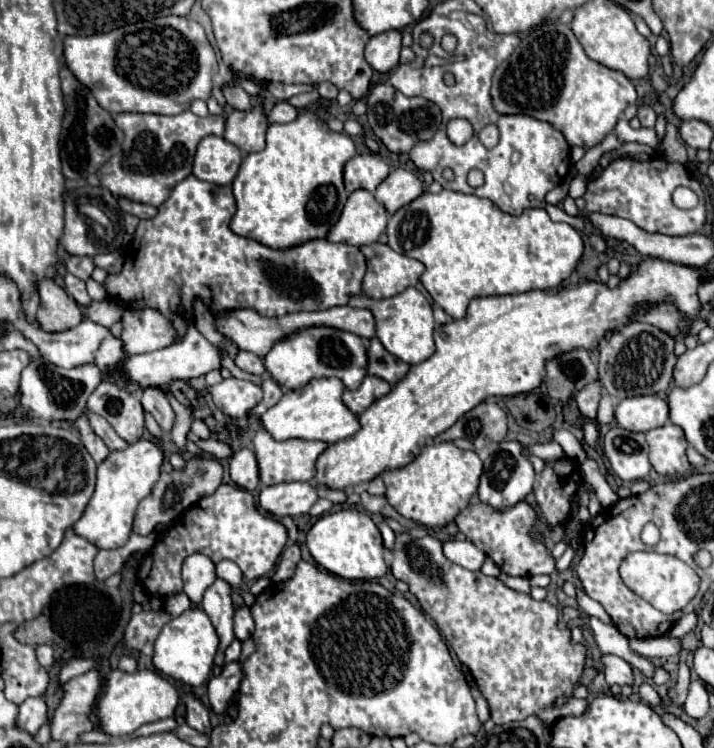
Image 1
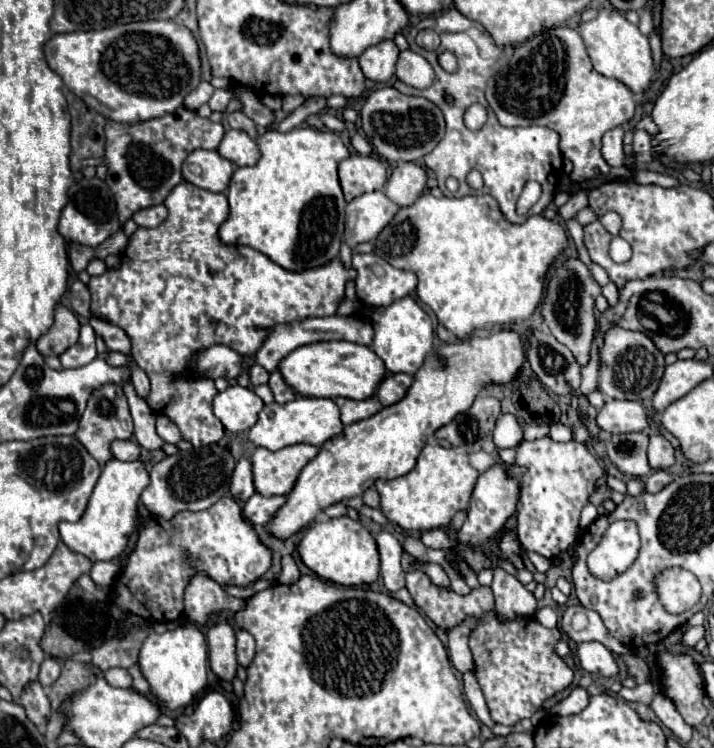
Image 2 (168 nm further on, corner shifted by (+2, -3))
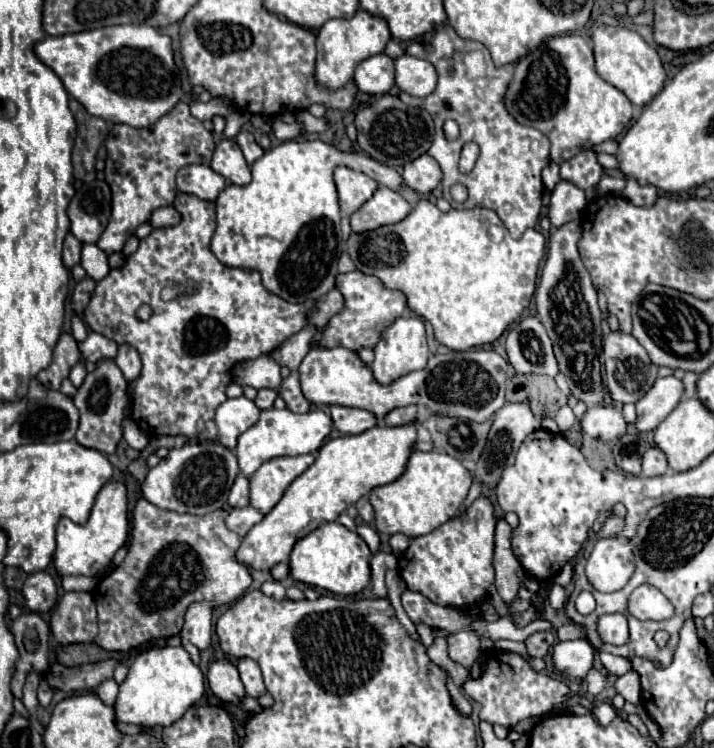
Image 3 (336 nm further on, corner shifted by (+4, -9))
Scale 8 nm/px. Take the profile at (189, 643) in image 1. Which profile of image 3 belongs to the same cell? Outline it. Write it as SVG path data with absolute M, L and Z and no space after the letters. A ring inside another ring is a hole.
M165 646L165 648L151 648L141 652L129 666L125 682L119 686L119 696L115 700L115 716L125 724L137 724L145 728L163 728L177 722L205 692L205 678L199 666L191 662L191 656L181 646Z

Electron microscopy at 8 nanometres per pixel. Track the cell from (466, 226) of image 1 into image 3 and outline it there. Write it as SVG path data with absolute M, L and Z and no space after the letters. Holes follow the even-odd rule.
M419 200L413 212L397 224L361 234L351 232L347 240L347 252L355 268L363 274L377 276L387 288L401 290L407 296L407 306L417 316L429 320L437 342L451 350L469 350L495 342L505 328L521 316L533 296L535 274L543 250L545 238L535 228L525 230L519 240L513 240L493 210L473 208L443 214L431 200ZM489 234L499 234L499 242L491 240Z

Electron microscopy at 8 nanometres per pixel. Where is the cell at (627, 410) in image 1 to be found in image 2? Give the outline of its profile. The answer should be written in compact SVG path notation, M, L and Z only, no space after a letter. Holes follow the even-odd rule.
M607 400L599 410L597 424L611 434L641 432L649 428L649 412L641 402Z

